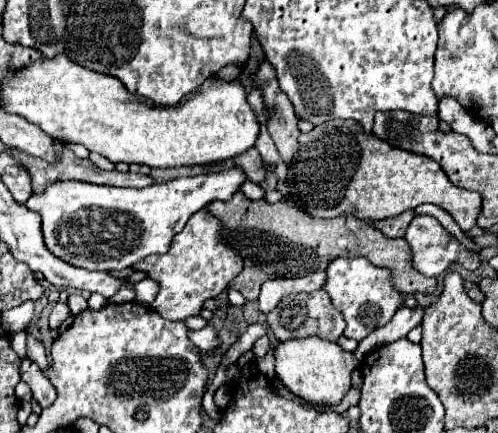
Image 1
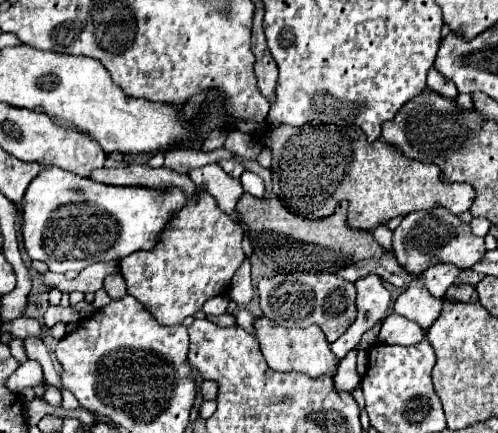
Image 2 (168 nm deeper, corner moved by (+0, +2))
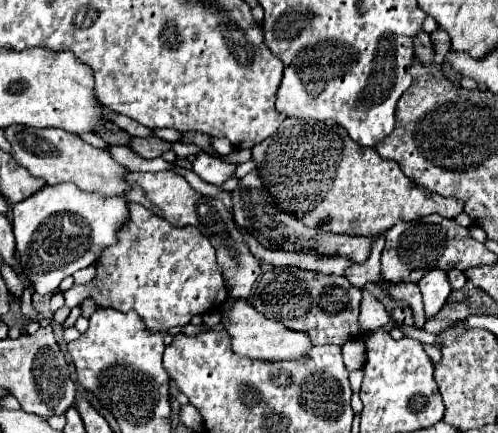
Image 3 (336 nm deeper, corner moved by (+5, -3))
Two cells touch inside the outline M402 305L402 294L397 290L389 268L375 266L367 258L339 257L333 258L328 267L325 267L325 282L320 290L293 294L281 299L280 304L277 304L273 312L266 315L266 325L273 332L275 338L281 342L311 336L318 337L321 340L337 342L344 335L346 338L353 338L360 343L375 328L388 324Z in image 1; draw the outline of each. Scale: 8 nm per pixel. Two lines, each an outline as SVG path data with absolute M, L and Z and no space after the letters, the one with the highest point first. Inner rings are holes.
M362 257L333 258L325 267L325 282L321 287L328 294L336 311L345 320L343 335L361 342L375 328L390 322L396 311L403 305L402 294L397 290L389 268L375 266Z
M315 290L310 293L300 293L287 296L281 299L273 312L266 315L267 327L273 332L275 338L284 342L287 340L299 340L311 336L321 340L337 342L343 336L345 330L345 320L341 313L336 311L328 294L324 290Z

